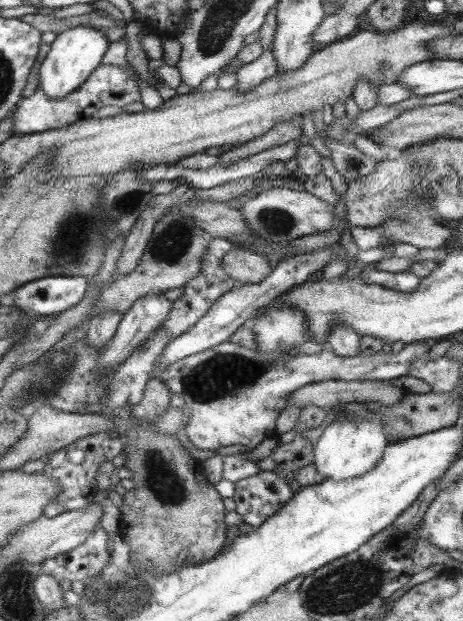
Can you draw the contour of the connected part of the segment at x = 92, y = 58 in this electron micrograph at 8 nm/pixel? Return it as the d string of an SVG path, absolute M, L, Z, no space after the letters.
M78 26L56 36L42 65L40 65L39 88L48 98L64 98L70 92L83 86L106 54L110 40L106 33L96 28Z

